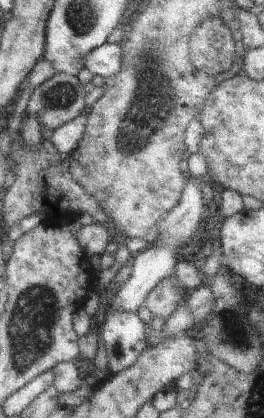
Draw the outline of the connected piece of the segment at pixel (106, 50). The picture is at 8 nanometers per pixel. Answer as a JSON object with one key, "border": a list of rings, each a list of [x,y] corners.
{"border":[[[105,42],[84,57],[84,68],[92,75],[100,75],[108,80],[112,75],[120,71],[122,65],[120,43]]]}

